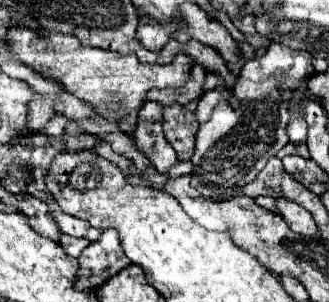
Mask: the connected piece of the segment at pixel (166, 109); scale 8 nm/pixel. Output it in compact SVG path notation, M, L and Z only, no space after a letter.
M183 104L163 106L163 132L165 140L173 146L179 160L191 160L195 150L195 134L199 122L195 112L189 112Z

